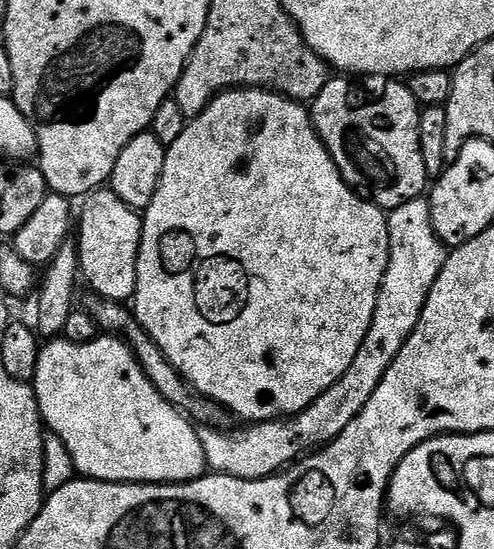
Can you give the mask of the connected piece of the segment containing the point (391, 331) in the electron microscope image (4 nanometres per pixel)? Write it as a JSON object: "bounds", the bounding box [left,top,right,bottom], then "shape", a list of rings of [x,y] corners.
{"bounds":[201,197,450,480],"shape":[[[427,197],[406,200],[406,204],[398,204],[398,208],[387,211],[387,215],[390,236],[388,267],[378,292],[378,304],[374,308],[370,332],[366,332],[366,340],[362,348],[358,348],[354,364],[350,364],[343,376],[301,414],[275,418],[272,422],[248,424],[243,427],[245,430],[201,429],[202,452],[209,471],[229,474],[242,480],[269,478],[293,465],[305,452],[323,448],[334,441],[342,428],[346,428],[346,424],[350,424],[350,420],[354,420],[354,416],[366,408],[366,400],[374,396],[374,388],[382,384],[382,376],[386,376],[410,332],[414,332],[422,316],[422,308],[430,296],[430,288],[434,288],[434,280],[438,280],[450,253],[449,247],[434,232]]]}

